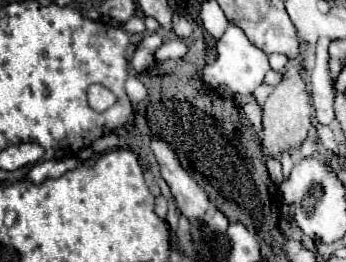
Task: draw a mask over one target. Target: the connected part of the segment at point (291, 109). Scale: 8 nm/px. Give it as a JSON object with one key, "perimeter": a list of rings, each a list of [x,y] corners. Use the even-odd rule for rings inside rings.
{"perimeter":[[[294,60],[288,62],[288,74],[282,78],[278,86],[262,84],[255,89],[253,96],[262,108],[262,152],[264,156],[280,158],[282,152],[288,152],[306,140],[308,128],[312,126],[314,112],[308,102],[308,94],[304,92],[304,82],[298,76],[298,64]]]}

